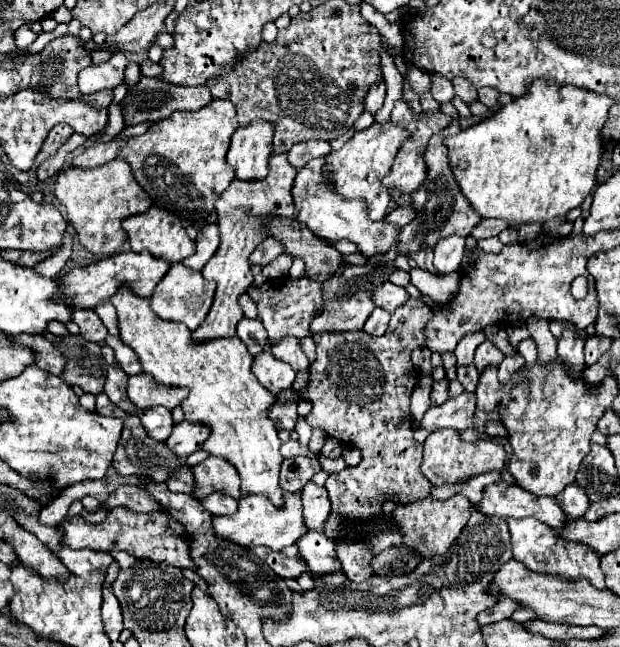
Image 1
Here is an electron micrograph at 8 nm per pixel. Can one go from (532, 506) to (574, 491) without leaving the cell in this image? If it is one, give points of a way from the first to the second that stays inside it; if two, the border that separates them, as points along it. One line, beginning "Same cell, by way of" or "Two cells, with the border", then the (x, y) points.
Two cells, with the border (556, 498), (557, 504), (560, 504), (561, 510), (564, 510), (565, 514), (568, 515), (570, 519), (573, 520)

